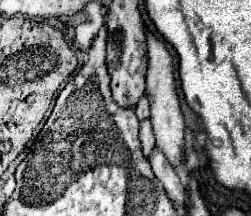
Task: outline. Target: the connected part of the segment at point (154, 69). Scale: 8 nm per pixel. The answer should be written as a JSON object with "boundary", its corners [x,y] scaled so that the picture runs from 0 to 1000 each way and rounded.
{"boundary":[[[586,153],[586,227],[594,227],[594,338],[586,338],[586,449],[602,486],[602,579],[618,616],[618,671],[689,782],[721,773],[729,755],[729,671],[737,671],[737,569],[713,495],[713,440],[697,421],[689,366],[689,273],[649,190],[625,190],[602,153]]]}

